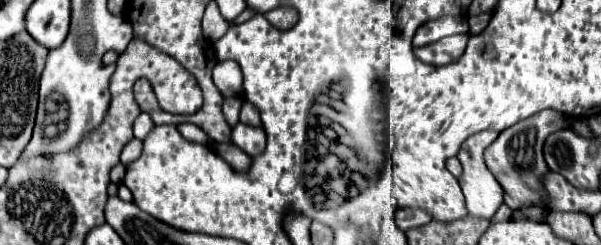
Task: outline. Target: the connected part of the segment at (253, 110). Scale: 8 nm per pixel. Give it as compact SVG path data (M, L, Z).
M244 100L244 104L242 104L240 120L242 120L244 124L250 124L250 126L260 126L260 124L262 124L262 122L260 122L260 112L258 112L258 108L256 108L252 102L248 102L248 100Z

